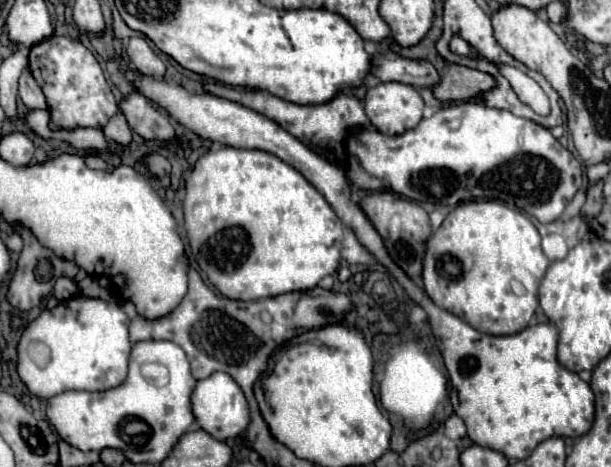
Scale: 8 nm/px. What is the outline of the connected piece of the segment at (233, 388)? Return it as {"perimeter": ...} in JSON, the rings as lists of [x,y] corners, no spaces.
{"perimeter":[[[213,373],[211,377],[197,381],[197,385],[191,393],[191,411],[195,415],[197,425],[219,441],[241,435],[249,425],[247,399],[245,399],[243,391],[239,389],[239,385],[227,373]]]}

